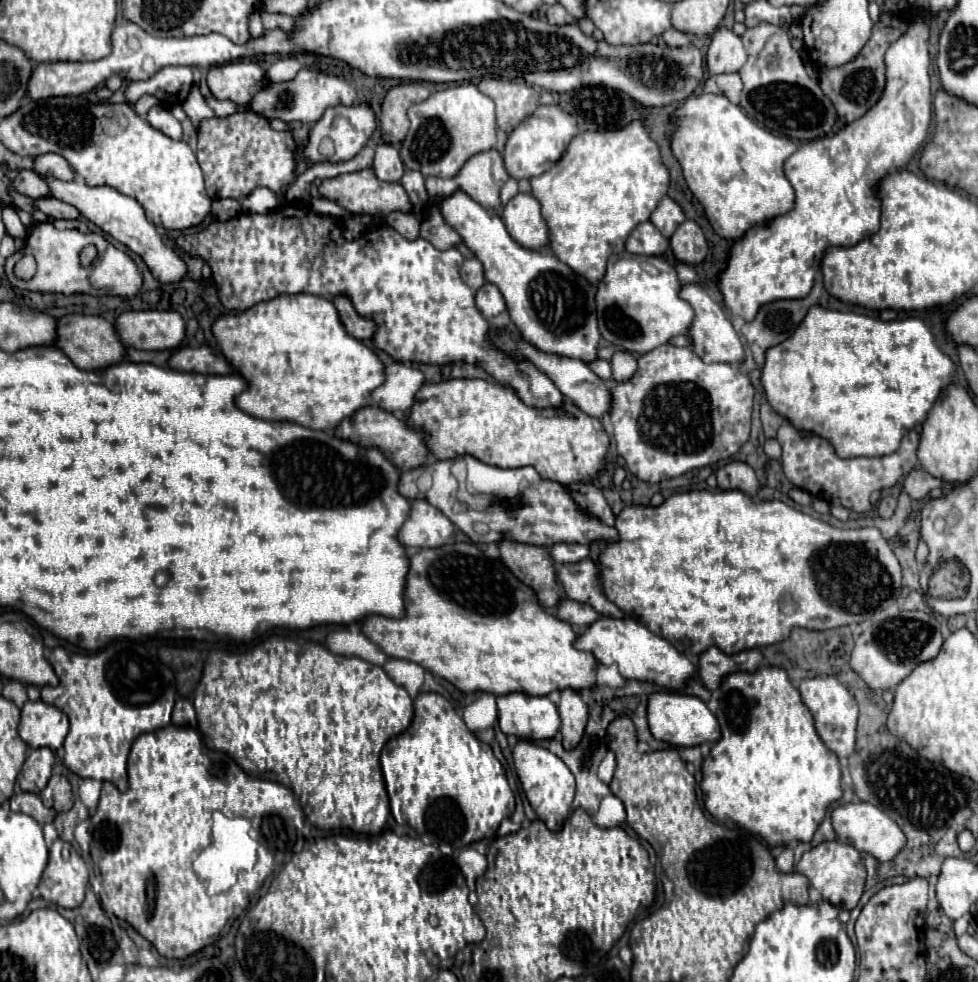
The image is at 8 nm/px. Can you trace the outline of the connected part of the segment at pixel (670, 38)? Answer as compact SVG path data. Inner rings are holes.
M676 29L664 31L662 37L664 37L664 43L668 47L686 47L686 45L690 45L690 35L684 35L684 33L676 31Z

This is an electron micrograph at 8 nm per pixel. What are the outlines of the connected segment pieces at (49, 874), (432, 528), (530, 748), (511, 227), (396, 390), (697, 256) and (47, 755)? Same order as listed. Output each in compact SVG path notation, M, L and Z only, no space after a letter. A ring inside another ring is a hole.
M62 839L54 841L48 867L38 885L40 895L54 905L74 909L84 901L86 887L88 867L80 853Z
M426 499L412 503L412 515L400 529L398 539L406 547L442 547L454 537L454 523Z
M528 741L516 743L516 747L512 749L512 755L514 755L514 765L518 771L518 779L522 783L522 789L526 793L532 809L536 811L538 819L544 821L550 831L560 831L564 821L570 815L572 801L574 801L576 783L574 783L572 771L564 765L564 761L560 757L556 757L548 749L538 747L534 743L528 743Z
M518 193L502 213L504 225L524 249L540 251L548 247L548 225L540 213L540 203L530 193Z
M394 363L386 367L386 381L372 393L378 407L392 413L408 413L414 405L416 393L424 385L424 373L416 367Z
M686 219L670 237L670 247L678 261L686 265L700 263L708 253L708 243L696 221Z
M48 747L34 749L24 761L24 767L18 775L20 789L30 793L40 793L50 779L52 765L54 765L54 753Z

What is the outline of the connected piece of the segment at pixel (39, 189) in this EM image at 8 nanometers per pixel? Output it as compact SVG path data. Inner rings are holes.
M24 169L18 173L18 177L14 179L14 189L32 199L42 199L42 197L50 195L48 183L32 169Z

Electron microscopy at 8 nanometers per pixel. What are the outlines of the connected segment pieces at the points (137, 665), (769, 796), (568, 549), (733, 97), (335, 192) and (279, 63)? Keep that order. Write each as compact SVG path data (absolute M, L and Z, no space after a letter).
M132 639L112 641L104 651L94 655L76 655L58 647L50 653L48 661L52 663L60 683L56 687L50 685L42 687L42 701L54 705L70 719L70 731L64 739L64 765L80 777L110 781L120 791L126 791L128 789L126 759L134 739L140 733L156 731L170 723L170 711L174 707L174 695L176 695L172 671L164 663L160 663L156 653L152 653L144 645L134 647Z
M760 667L758 671L754 673L744 673L744 671L738 671L738 673L732 673L724 679L722 683L722 699L720 699L720 709L716 713L718 717L718 723L720 723L720 729L722 729L722 739L718 743L712 745L710 749L710 755L704 759L702 763L702 773L704 773L704 779L702 779L702 793L704 793L704 805L706 809L710 811L710 815L718 821L734 821L738 823L740 827L760 835L770 847L778 847L778 845L788 845L790 841L802 841L802 843L808 843L812 837L814 837L814 831L818 829L818 825L822 823L824 815L826 815L826 809L836 803L838 799L842 799L842 767L840 767L840 761L836 757L836 753L832 753L824 743L822 739L816 735L816 729L814 729L814 723L812 723L812 715L808 711L808 707L804 707L802 699L800 699L800 693L796 687L792 687L788 675L784 669L778 669L778 667Z
M558 543L552 547L552 559L556 559L558 565L566 563L578 563L590 555L590 549L586 545L568 545L568 543Z
M738 73L710 75L702 85L702 93L720 93L720 95L726 95L732 103L738 103L742 93L742 79Z
M372 167L364 169L364 171L356 171L356 173L344 173L332 179L324 179L322 185L318 187L320 195L338 203L342 209L356 213L356 215L388 215L392 211L402 211L402 213L410 213L412 211L412 203L404 191L404 187L400 187L400 183L386 183L376 179Z
M290 56L277 59L266 74L271 82L278 83L292 80L301 69L298 59Z

